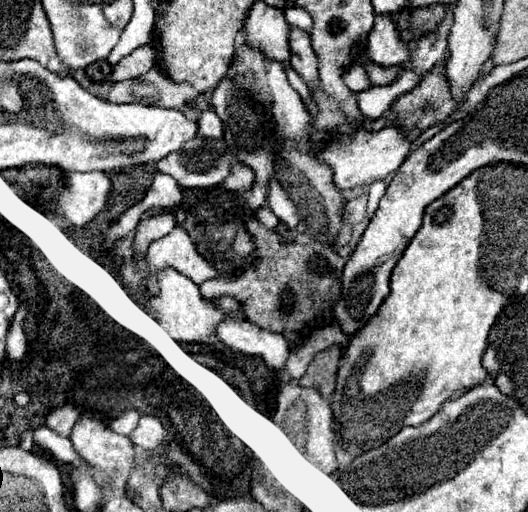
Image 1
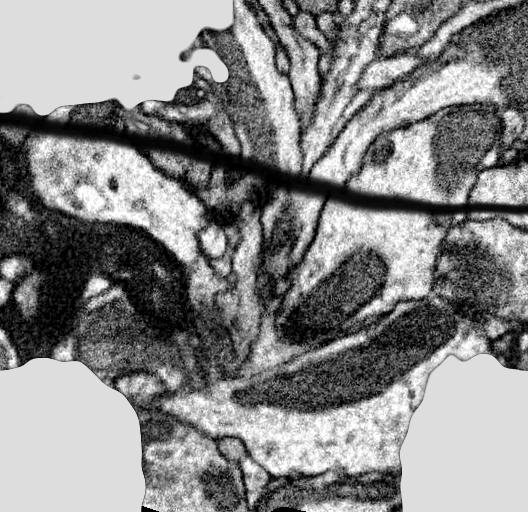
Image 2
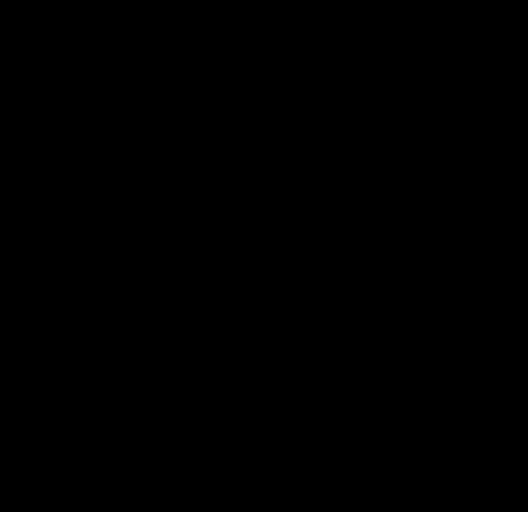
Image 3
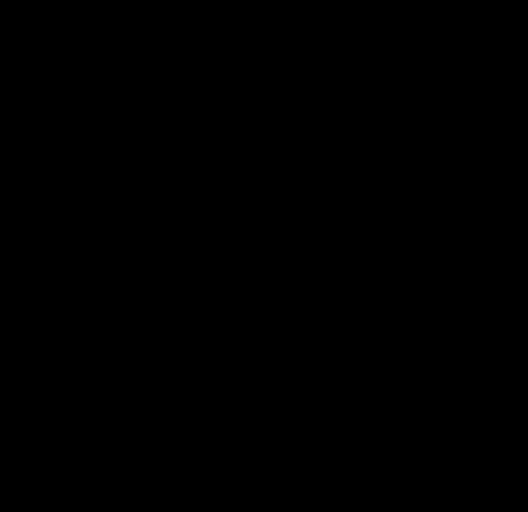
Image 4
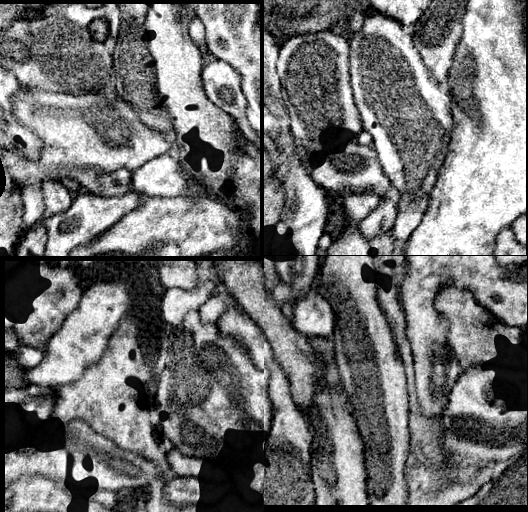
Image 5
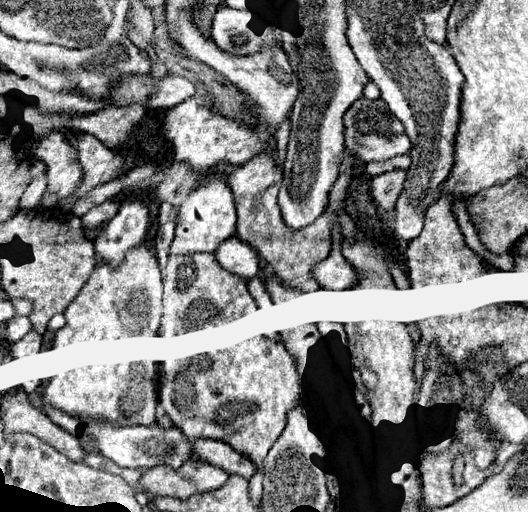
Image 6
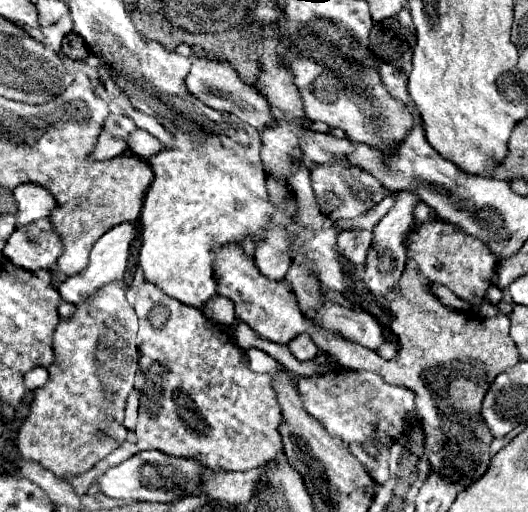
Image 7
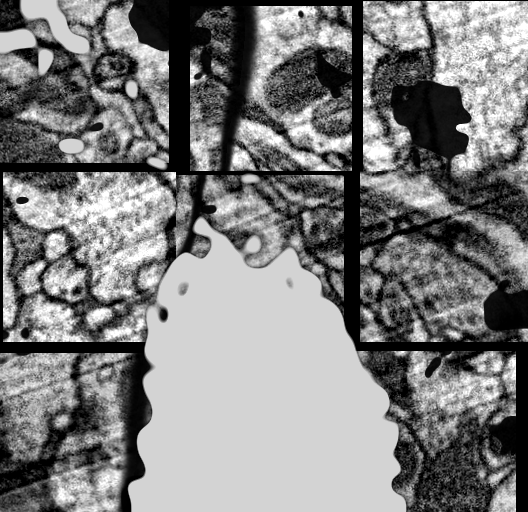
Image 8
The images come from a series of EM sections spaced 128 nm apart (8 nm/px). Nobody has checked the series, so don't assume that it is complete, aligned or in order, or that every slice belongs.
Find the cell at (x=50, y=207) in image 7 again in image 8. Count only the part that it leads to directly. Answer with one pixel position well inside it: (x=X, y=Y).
(x=56, y=246)

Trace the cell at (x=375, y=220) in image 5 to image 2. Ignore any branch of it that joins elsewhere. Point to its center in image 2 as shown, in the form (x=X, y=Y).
(x=306, y=82)

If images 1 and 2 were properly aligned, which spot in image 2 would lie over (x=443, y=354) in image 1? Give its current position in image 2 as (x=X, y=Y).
(x=371, y=264)

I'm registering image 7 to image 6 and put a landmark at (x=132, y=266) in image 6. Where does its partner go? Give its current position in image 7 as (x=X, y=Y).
(x=101, y=319)

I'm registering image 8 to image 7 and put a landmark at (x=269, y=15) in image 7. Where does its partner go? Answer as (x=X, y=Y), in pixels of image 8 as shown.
(x=264, y=47)

